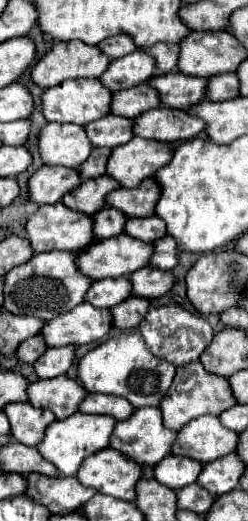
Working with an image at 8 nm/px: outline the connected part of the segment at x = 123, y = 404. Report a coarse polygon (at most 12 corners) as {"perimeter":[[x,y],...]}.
{"perimeter":[[89,393],[83,413],[103,413],[119,421],[135,407],[119,395]]}

